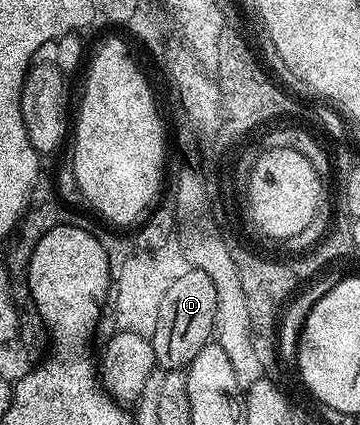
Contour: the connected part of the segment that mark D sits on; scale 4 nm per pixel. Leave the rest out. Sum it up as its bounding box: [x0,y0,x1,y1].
[151,269,216,370]

